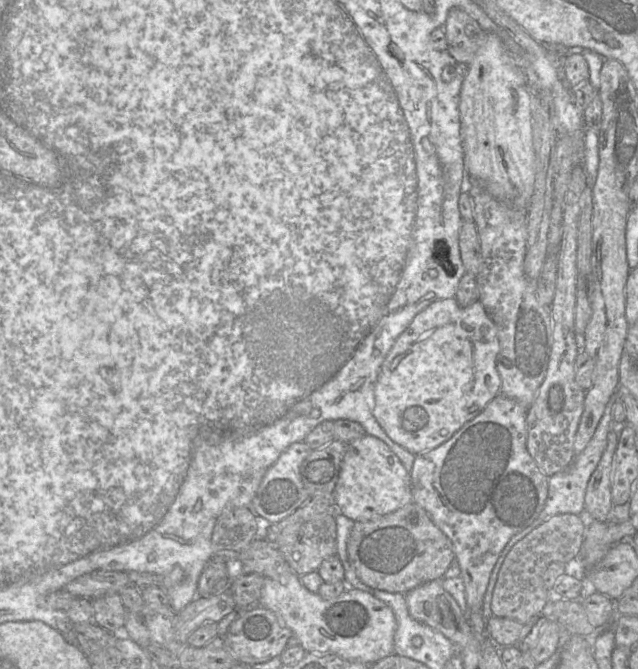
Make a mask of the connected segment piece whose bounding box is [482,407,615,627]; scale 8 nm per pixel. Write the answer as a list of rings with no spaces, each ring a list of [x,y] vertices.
[[[606,407],[603,416],[596,428],[594,435],[592,436],[591,440],[585,447],[585,449],[578,455],[576,455],[572,461],[572,463],[563,471],[558,472],[549,478],[548,483],[548,496],[545,502],[545,505],[540,512],[539,516],[534,520],[532,524],[530,524],[527,528],[523,529],[521,532],[514,535],[503,551],[501,552],[494,568],[491,573],[489,584],[484,596],[484,601],[482,605],[483,616],[485,619],[485,627],[486,622],[493,616],[491,610],[491,602],[493,597],[494,588],[498,579],[498,574],[500,569],[503,565],[503,562],[510,552],[510,550],[516,545],[519,541],[521,541],[524,537],[530,534],[533,530],[538,528],[542,523],[549,520],[555,515],[558,514],[575,514],[580,516],[585,515],[585,495],[586,489],[589,482],[589,479],[592,473],[595,471],[601,456],[605,450],[607,445],[607,437],[610,430],[614,427],[613,419],[611,417],[611,407]]]

